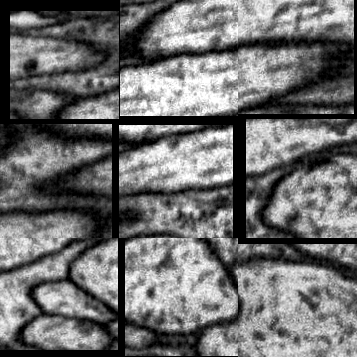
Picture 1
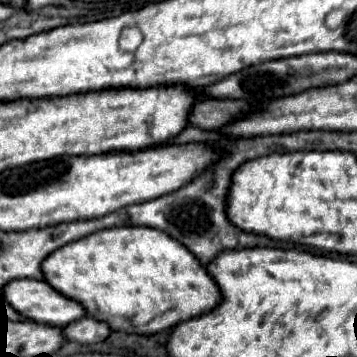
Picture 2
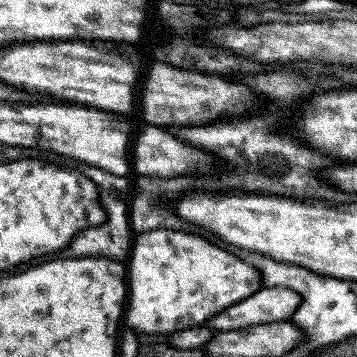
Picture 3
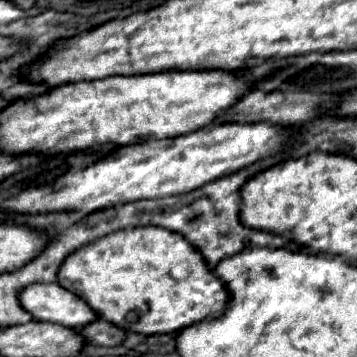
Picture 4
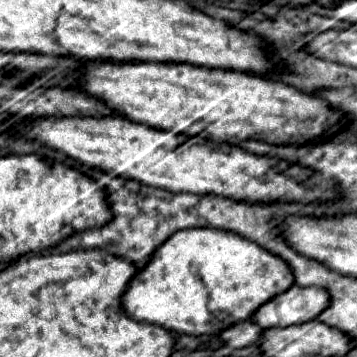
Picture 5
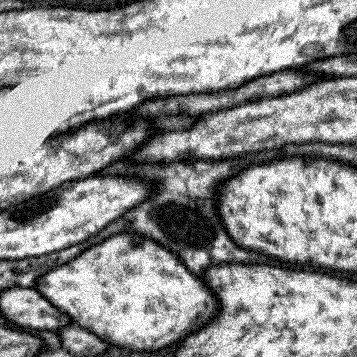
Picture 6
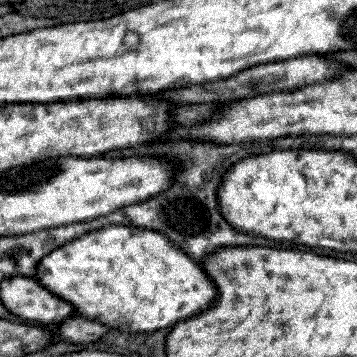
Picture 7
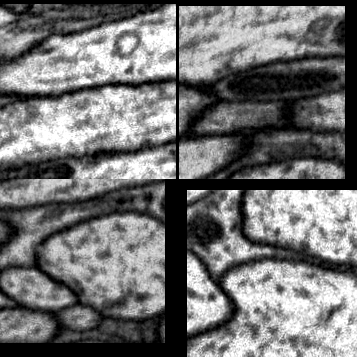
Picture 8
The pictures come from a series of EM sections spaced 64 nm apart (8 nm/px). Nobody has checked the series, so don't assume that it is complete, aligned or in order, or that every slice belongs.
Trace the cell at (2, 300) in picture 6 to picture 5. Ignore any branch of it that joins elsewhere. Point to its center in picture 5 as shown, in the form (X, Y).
(305, 304)

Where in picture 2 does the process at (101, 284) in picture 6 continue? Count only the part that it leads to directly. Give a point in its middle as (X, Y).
(140, 281)

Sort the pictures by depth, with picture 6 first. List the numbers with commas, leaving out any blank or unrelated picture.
6, 7, 2, 8, 4, 5, 1, 3

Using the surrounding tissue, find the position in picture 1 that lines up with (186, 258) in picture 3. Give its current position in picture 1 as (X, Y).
(152, 259)

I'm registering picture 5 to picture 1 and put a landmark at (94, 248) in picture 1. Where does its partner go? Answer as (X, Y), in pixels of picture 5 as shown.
(261, 255)

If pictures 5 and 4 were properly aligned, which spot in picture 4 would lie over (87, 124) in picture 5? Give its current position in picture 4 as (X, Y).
(269, 124)

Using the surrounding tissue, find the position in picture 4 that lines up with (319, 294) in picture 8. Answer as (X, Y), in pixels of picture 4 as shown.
(311, 283)

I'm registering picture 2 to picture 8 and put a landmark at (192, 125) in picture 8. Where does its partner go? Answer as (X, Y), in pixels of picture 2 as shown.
(205, 119)

